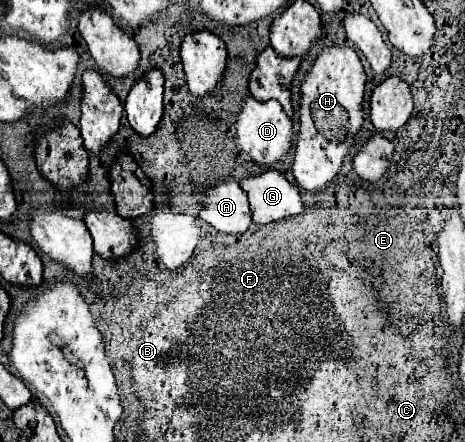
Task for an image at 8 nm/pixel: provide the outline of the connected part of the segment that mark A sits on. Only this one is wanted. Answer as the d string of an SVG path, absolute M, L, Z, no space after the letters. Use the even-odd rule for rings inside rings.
M239 183L211 187L203 197L199 217L217 231L231 235L245 233L251 225L251 209L245 191L239 187Z

